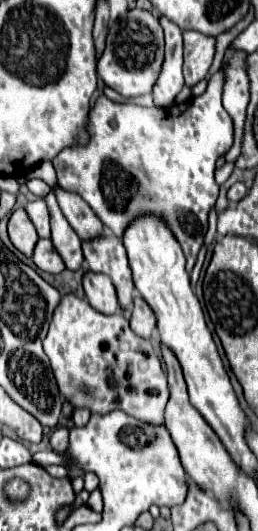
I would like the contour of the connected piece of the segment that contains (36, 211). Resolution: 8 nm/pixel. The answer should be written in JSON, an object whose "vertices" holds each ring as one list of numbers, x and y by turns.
{"vertices":[[36,199,36,201,28,203,24,209,26,209,38,237,48,237,48,233,50,233,50,217,48,217,48,209,46,209,44,201]]}

